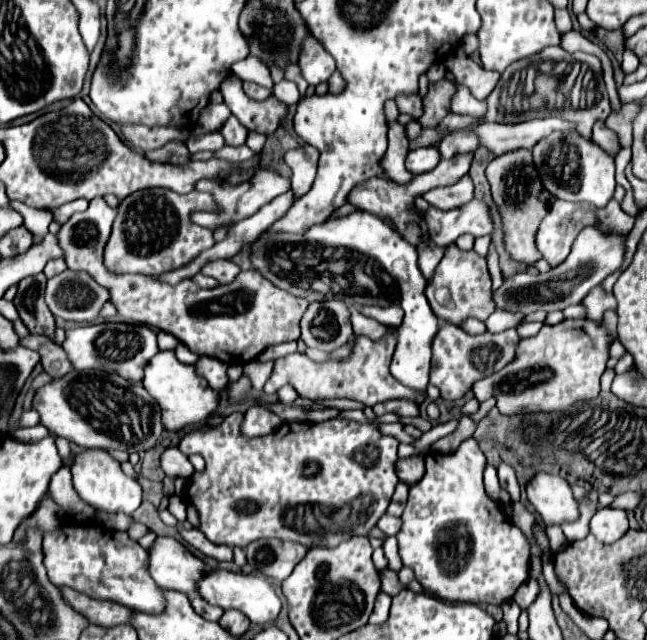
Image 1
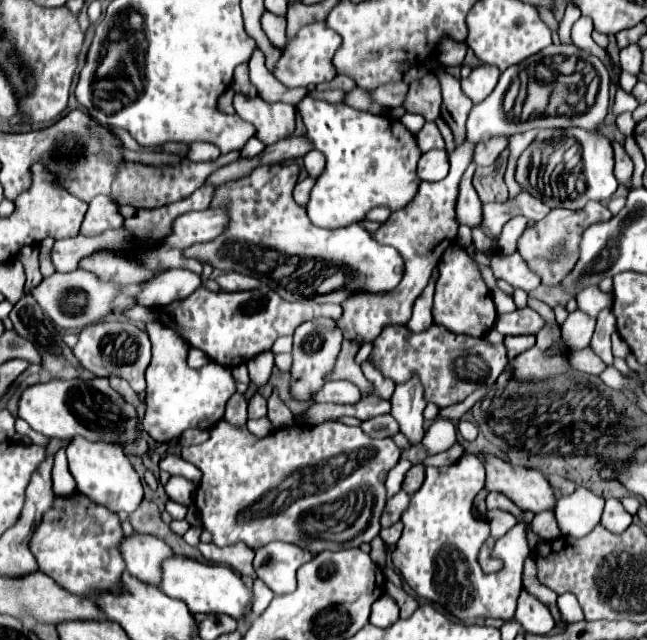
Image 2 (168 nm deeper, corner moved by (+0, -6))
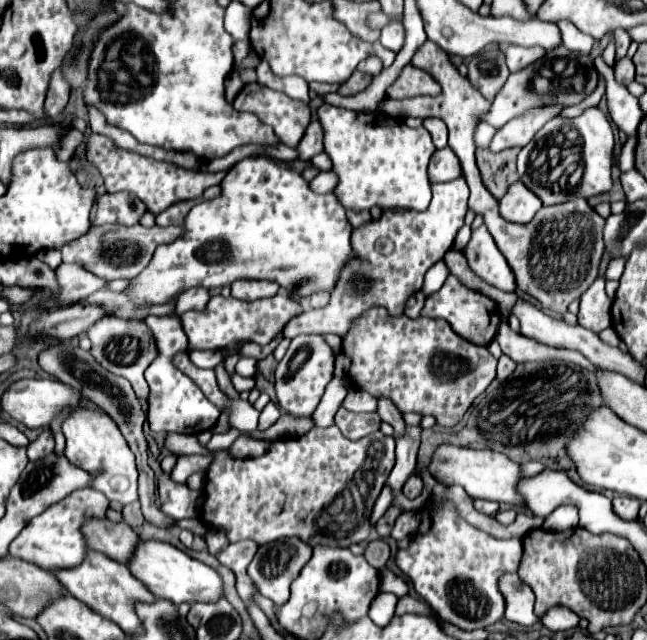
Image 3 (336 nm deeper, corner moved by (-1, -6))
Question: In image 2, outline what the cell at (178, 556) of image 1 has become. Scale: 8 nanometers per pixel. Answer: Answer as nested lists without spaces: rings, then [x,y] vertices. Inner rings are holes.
[[[132,533],[124,537],[120,543],[120,553],[126,563],[126,571],[144,581],[144,583],[160,583],[160,563],[172,555],[172,549],[158,537]]]

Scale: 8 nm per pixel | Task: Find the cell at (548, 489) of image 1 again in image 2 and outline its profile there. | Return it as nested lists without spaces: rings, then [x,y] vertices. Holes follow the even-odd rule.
[[[476,453],[484,467],[486,467],[486,483],[484,489],[486,491],[498,491],[502,495],[506,495],[510,501],[514,501],[522,511],[532,511],[532,513],[540,513],[544,509],[552,509],[556,505],[556,497],[552,491],[552,485],[546,481],[546,477],[530,467],[522,467],[522,465],[512,465],[510,461],[504,461],[492,453]]]

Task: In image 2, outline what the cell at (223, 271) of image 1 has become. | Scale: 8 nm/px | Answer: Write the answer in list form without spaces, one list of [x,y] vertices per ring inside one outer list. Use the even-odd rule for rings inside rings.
[[[224,273],[216,281],[224,291],[248,291],[248,289],[260,287],[260,281],[256,281],[254,277],[240,275],[240,273]]]

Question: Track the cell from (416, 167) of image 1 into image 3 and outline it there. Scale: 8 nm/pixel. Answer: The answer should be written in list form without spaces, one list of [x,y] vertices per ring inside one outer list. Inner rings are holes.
[[[445,147],[441,151],[435,151],[431,161],[429,161],[429,169],[427,169],[429,181],[431,183],[445,183],[445,181],[453,181],[455,177],[461,175],[461,167],[457,161],[457,155]]]

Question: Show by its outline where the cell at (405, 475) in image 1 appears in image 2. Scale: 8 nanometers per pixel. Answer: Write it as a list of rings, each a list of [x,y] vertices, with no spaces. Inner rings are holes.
[[[414,465],[408,473],[406,473],[406,479],[402,483],[402,489],[408,493],[408,495],[414,495],[420,485],[424,481],[424,465]]]

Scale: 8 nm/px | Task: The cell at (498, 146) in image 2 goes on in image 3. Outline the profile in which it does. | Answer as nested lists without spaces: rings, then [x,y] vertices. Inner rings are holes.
[[[549,107],[549,109],[533,109],[509,123],[505,123],[501,129],[491,139],[489,151],[497,153],[509,147],[525,147],[535,133],[549,121],[553,119],[561,109],[559,107]]]

